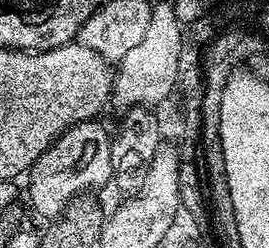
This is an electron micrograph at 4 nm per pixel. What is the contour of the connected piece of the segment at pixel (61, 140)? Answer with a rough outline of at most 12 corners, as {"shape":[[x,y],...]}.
{"shape":[[98,119],[66,128],[32,166],[39,216],[113,180]]}

